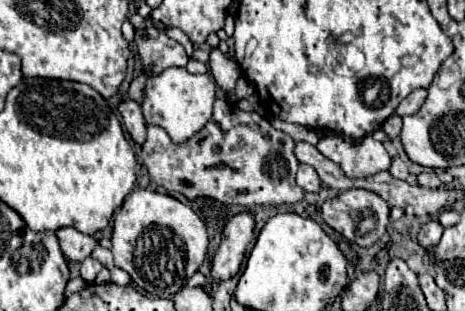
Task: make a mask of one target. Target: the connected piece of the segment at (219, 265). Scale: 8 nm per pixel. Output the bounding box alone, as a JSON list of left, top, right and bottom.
[212,211,254,281]

